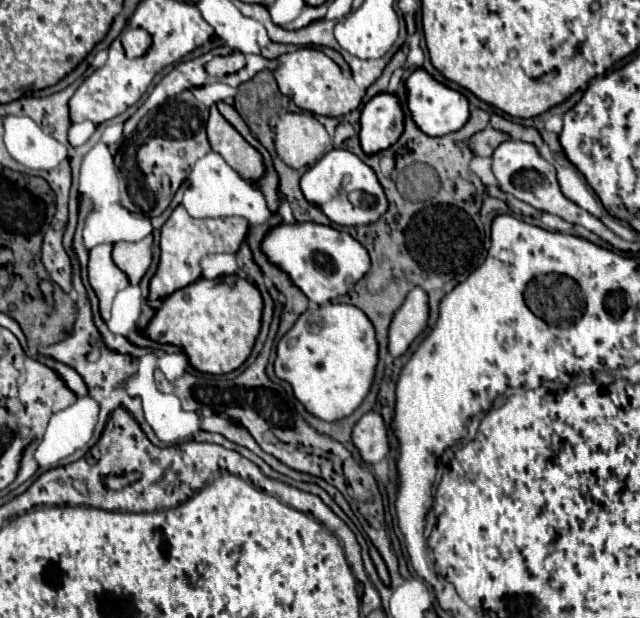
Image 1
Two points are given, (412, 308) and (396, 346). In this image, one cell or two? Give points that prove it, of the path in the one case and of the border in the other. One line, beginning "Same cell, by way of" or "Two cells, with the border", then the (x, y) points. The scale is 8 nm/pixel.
Same cell, by way of (397, 327)

